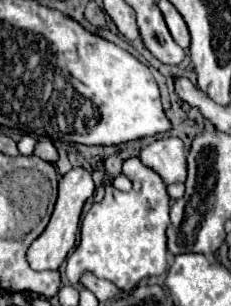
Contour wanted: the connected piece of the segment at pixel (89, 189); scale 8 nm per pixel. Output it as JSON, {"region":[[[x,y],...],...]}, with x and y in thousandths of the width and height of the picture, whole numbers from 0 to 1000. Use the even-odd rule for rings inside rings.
{"region":[[[316,546],[299,565],[281,565],[255,585],[255,644],[238,663],[238,690],[221,703],[212,735],[195,742],[195,755],[134,794],[126,820],[117,820],[117,853],[143,879],[160,886],[195,886],[195,879],[247,879],[290,827],[325,807],[325,781],[333,781],[333,748],[342,748],[342,709],[351,709],[351,683],[368,670],[368,657],[385,644],[403,644],[411,631],[411,598],[403,578],[377,552],[359,546]]]}

